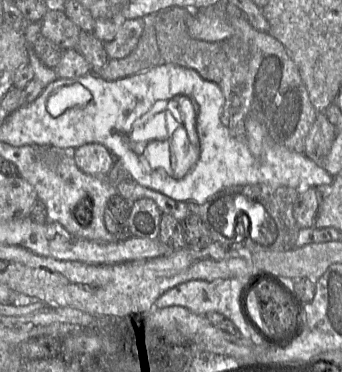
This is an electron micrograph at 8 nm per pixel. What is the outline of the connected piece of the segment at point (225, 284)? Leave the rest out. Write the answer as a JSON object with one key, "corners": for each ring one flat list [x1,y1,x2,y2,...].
{"corners":[[246,278,219,279,214,281,190,280,163,293,155,302,155,308,162,309,170,306,181,306,198,315,218,312,231,320,243,337,248,337,253,326,248,321,244,312,244,295,247,284]]}

